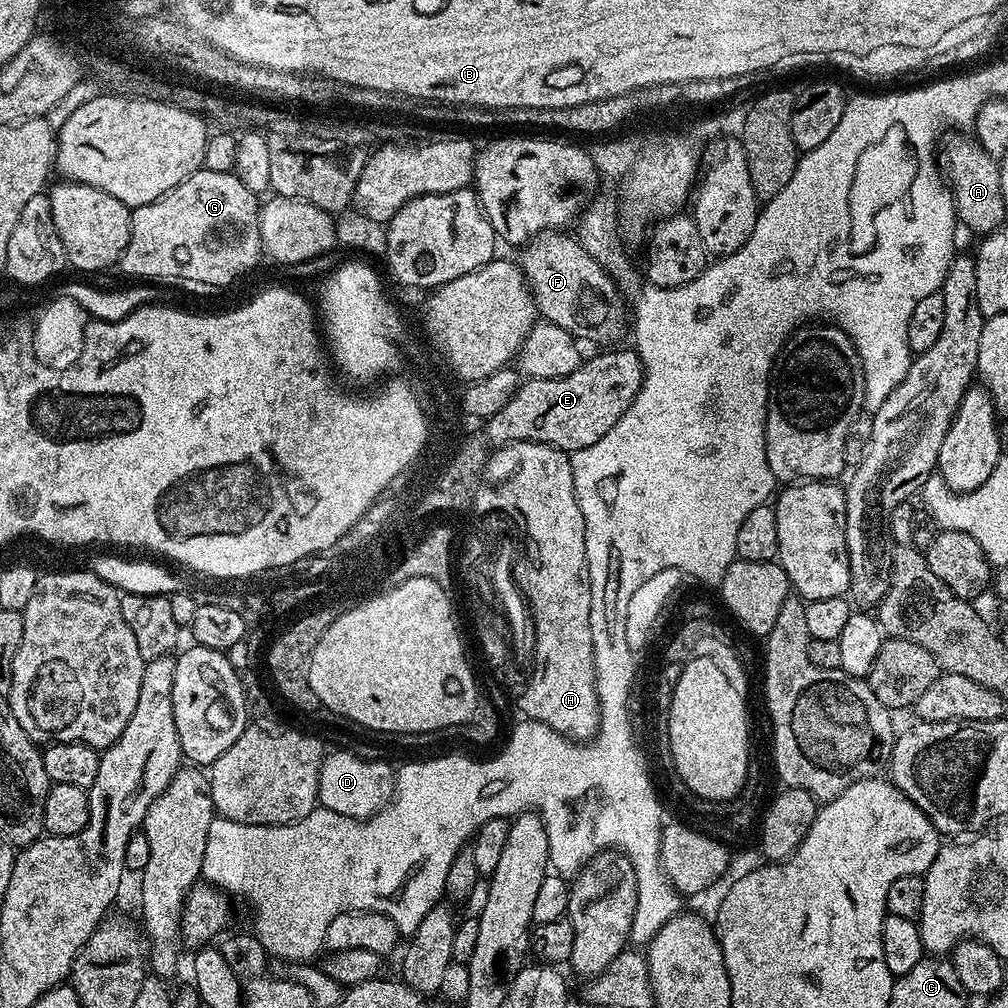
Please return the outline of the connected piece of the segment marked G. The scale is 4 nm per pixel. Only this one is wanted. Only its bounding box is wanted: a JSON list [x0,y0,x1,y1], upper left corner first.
[122,167,262,288]

